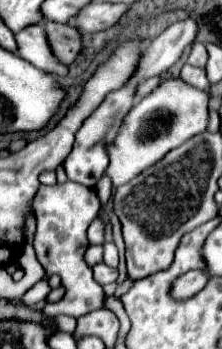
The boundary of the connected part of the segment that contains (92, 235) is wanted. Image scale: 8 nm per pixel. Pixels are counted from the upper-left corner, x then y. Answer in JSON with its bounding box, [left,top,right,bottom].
[87,216,105,244]

